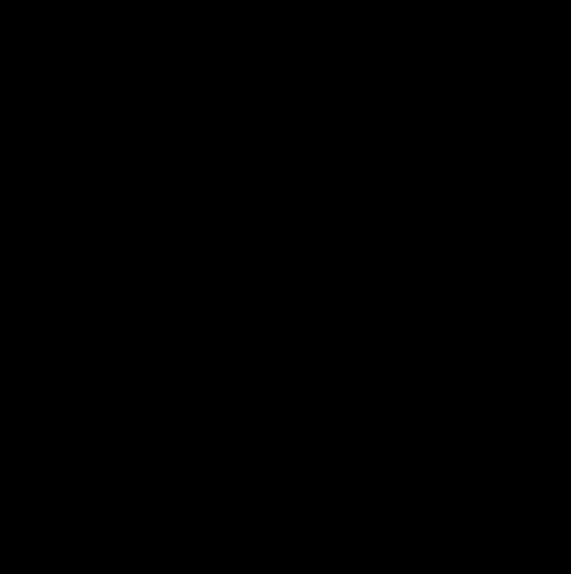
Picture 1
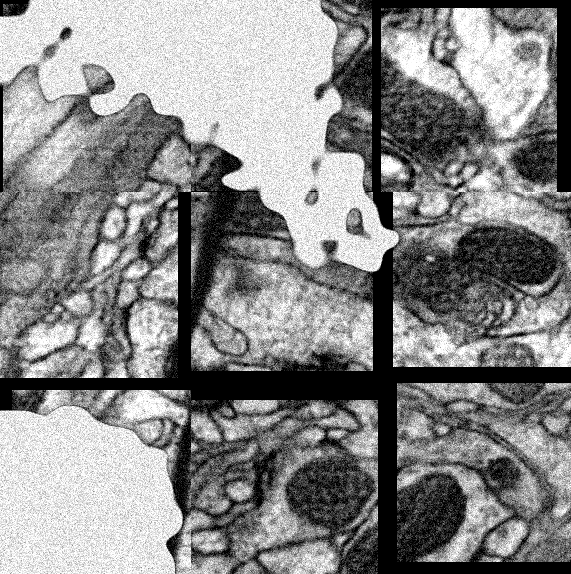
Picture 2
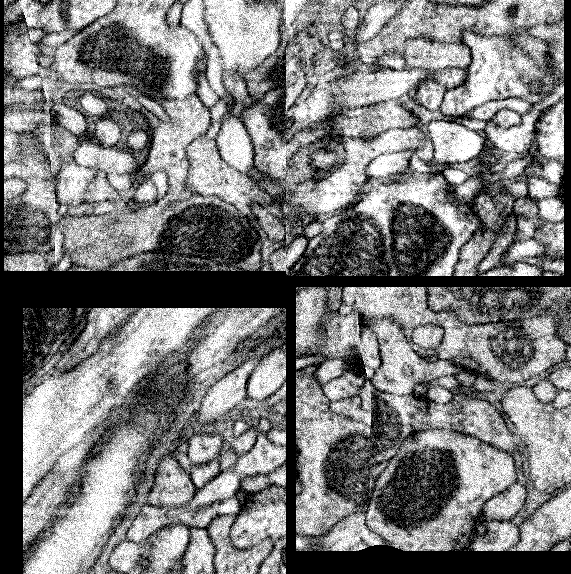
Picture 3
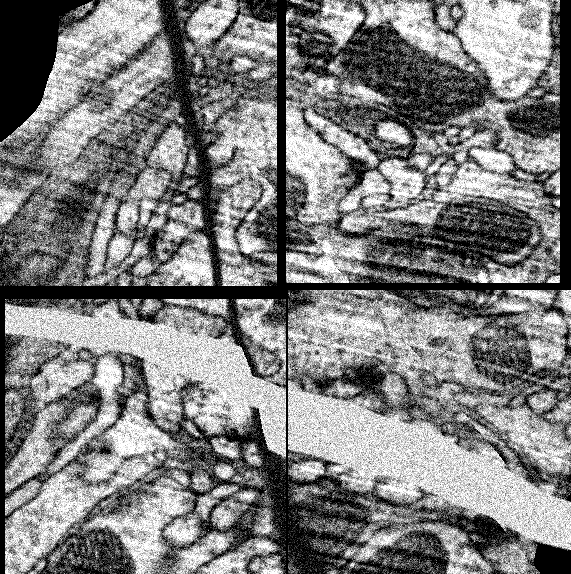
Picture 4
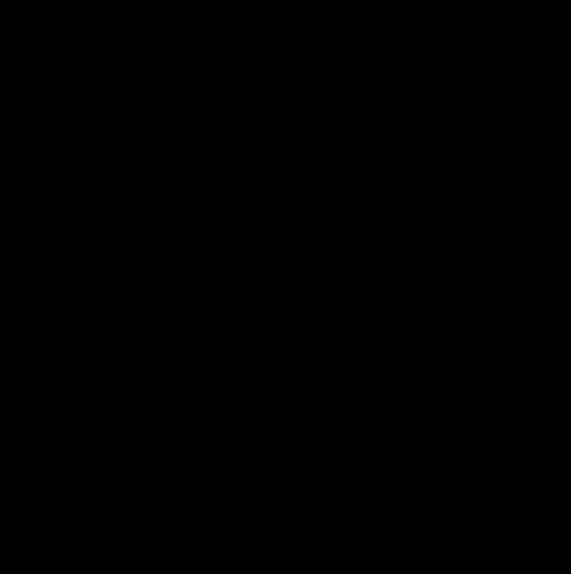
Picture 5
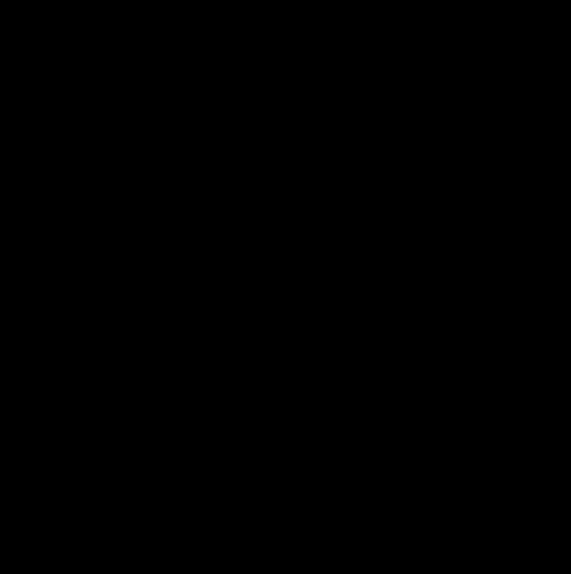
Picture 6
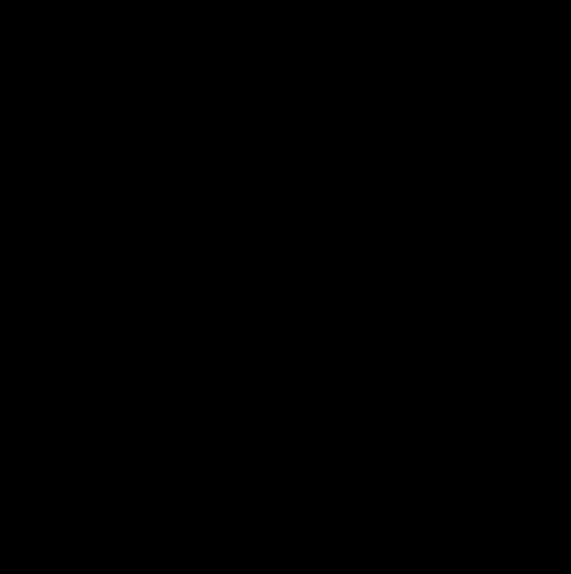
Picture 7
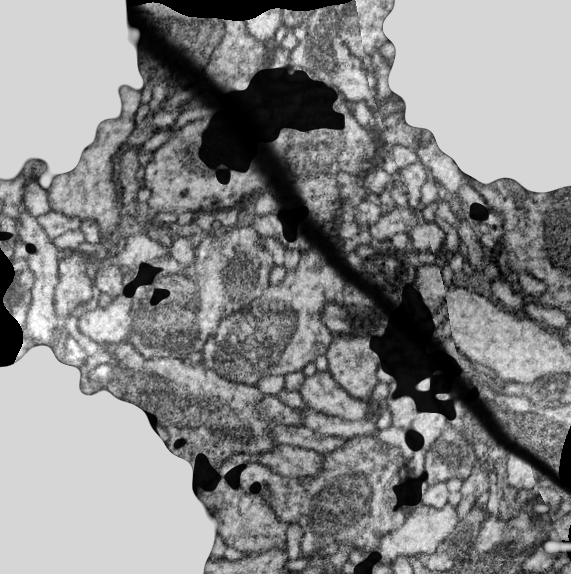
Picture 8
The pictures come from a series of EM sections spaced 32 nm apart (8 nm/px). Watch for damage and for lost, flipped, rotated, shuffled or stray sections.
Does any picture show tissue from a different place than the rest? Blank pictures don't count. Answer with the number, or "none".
8

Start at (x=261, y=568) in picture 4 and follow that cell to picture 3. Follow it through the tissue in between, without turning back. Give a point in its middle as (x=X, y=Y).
(x=517, y=253)

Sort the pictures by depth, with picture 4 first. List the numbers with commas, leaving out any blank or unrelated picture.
4, 2, 3

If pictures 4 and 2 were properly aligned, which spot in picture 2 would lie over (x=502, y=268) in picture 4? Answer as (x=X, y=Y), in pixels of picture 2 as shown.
(x=527, y=298)

